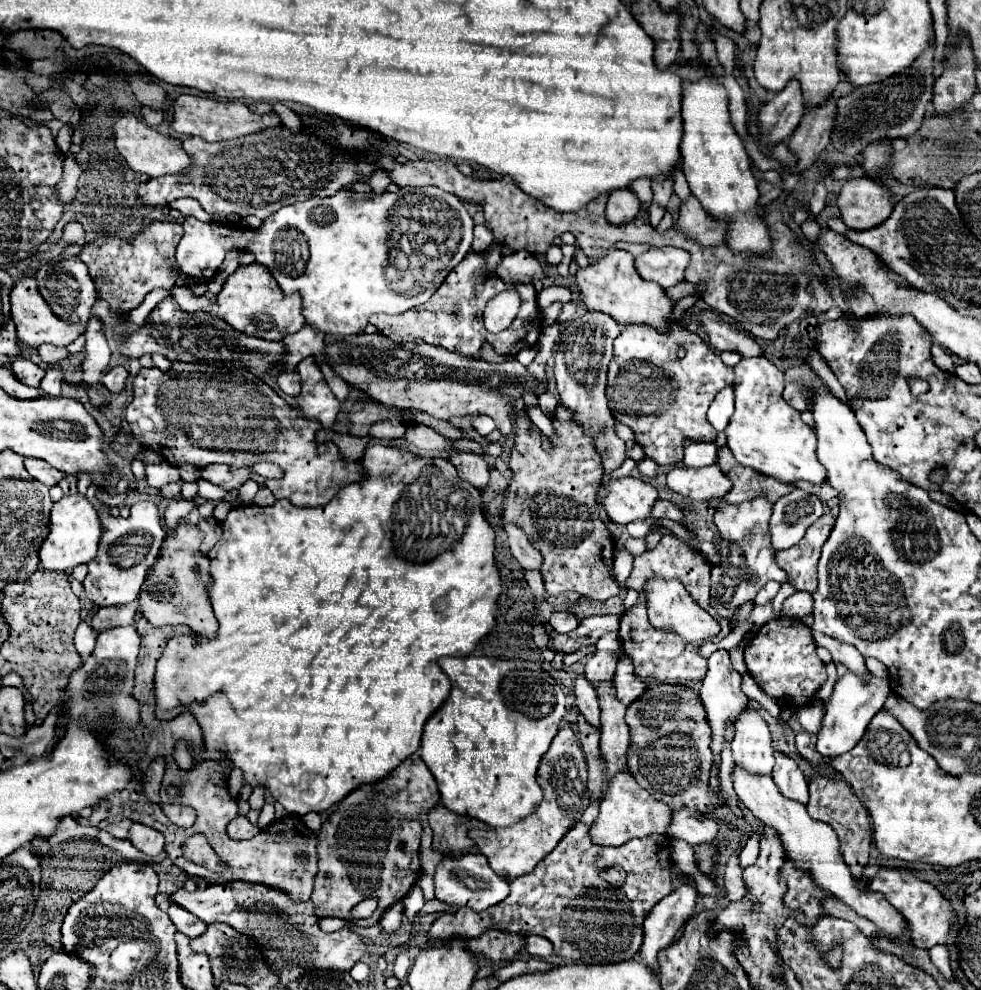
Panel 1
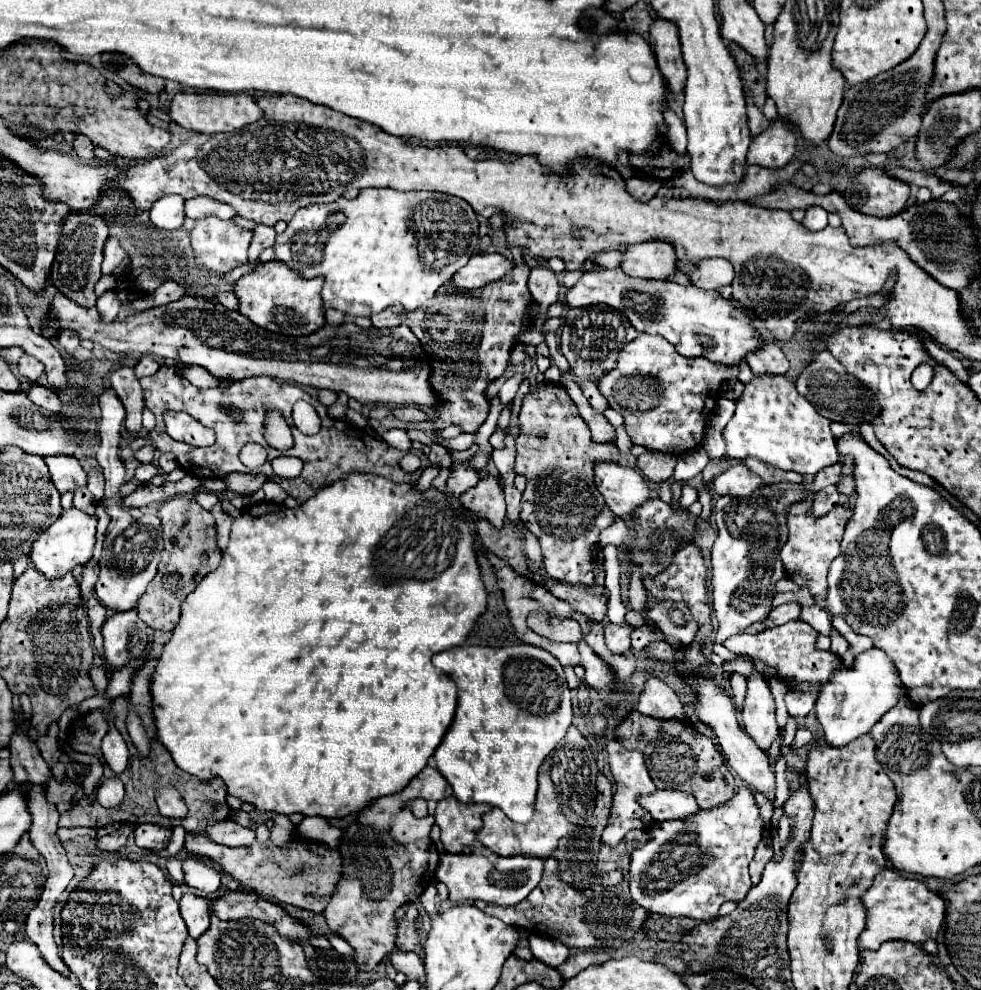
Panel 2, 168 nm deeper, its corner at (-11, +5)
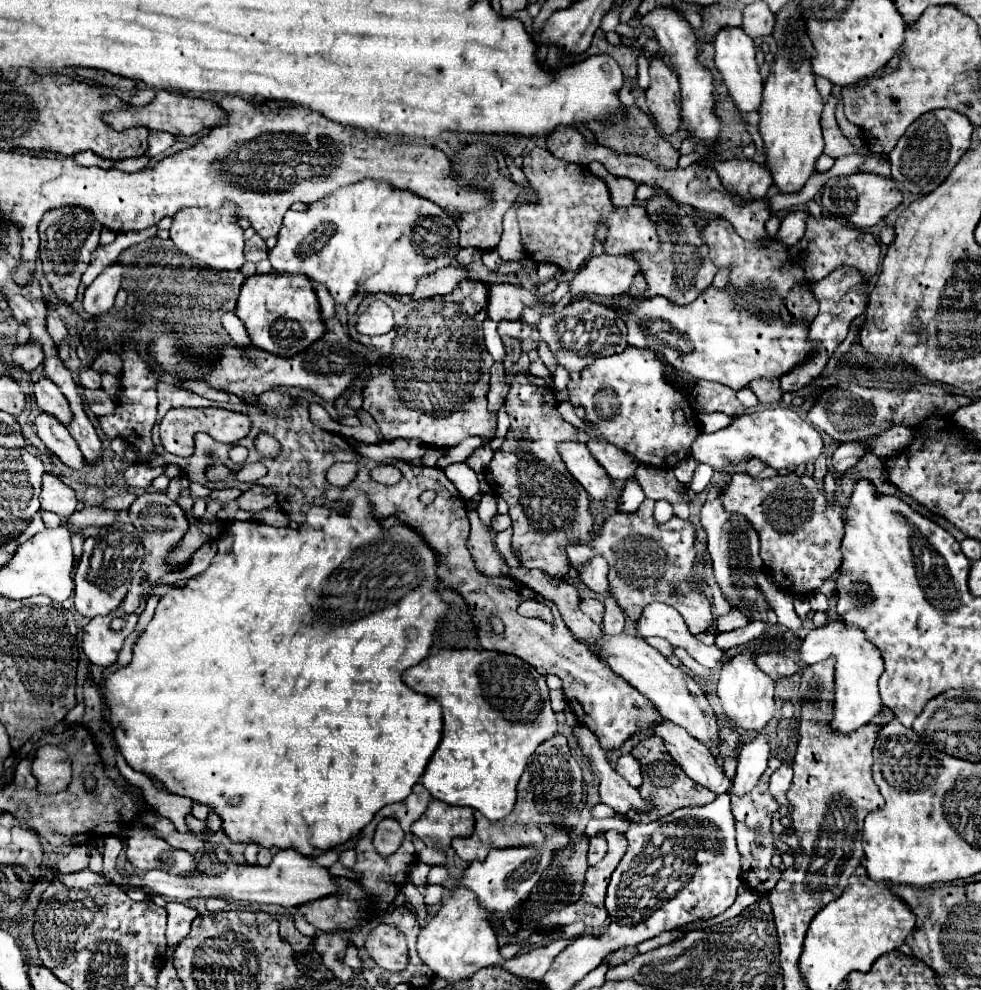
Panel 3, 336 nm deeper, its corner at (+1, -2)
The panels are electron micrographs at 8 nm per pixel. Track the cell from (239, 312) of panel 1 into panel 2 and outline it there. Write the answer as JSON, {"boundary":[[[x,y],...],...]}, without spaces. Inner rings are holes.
{"boundary":[[[266,262],[260,264],[254,272],[242,276],[236,282],[234,294],[240,300],[240,312],[256,326],[286,336],[304,336],[312,334],[314,330],[320,330],[326,324],[322,294],[320,294],[322,284],[324,284],[322,276],[306,280],[286,264]]]}

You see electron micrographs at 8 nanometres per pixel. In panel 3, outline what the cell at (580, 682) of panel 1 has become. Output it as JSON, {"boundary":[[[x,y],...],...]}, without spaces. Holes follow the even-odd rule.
{"boundary":[[[644,737],[640,739],[634,749],[630,751],[638,761],[640,765],[644,767],[644,783],[640,785],[640,795],[644,799],[652,799],[656,809],[648,815],[648,819],[658,819],[658,817],[664,817],[680,807],[694,807],[694,805],[706,805],[706,803],[712,803],[716,799],[716,793],[712,793],[710,789],[704,789],[702,785],[696,785],[696,781],[692,781],[682,769],[680,765],[676,765],[676,761],[672,759],[672,755],[664,749],[662,741],[658,737]]]}

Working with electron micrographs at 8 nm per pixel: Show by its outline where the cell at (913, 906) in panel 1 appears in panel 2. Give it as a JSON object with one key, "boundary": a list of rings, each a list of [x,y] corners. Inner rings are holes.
{"boundary":[[[884,866],[872,886],[860,896],[866,908],[866,928],[858,938],[858,950],[878,950],[882,942],[904,940],[912,944],[922,944],[926,938],[936,938],[944,924],[944,900],[930,892],[924,882],[914,878],[904,878],[890,866]]]}

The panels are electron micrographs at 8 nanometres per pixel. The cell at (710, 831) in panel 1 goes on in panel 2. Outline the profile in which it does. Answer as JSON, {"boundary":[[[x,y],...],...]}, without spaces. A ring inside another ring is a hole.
{"boundary":[[[656,790],[648,796],[638,796],[638,802],[658,822],[672,820],[672,818],[684,818],[684,816],[694,814],[694,810],[698,810],[692,794],[674,792],[674,790]]]}

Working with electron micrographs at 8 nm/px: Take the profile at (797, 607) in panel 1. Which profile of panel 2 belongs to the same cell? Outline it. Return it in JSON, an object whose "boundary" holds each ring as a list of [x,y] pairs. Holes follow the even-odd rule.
{"boundary":[[[796,602],[772,608],[772,612],[766,618],[766,628],[776,628],[776,626],[782,626],[790,620],[796,620],[798,614],[800,614],[800,604],[796,604]]]}

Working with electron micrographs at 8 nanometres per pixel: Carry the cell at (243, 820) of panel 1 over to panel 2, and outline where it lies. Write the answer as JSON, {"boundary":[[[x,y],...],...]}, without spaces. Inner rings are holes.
{"boundary":[[[222,820],[222,822],[216,822],[212,826],[206,828],[206,836],[216,842],[216,844],[224,844],[224,846],[250,846],[256,836],[254,836],[254,830],[250,828],[244,828],[232,820]]]}

